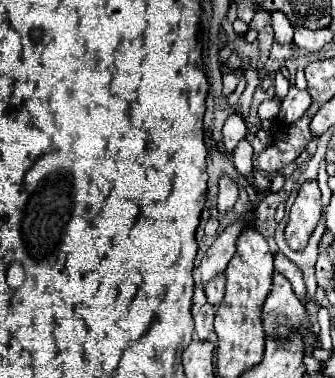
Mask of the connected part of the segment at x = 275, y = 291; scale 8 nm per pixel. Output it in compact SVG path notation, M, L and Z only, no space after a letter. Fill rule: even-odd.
M274 274L272 290L262 308L262 326L266 336L280 336L280 340L292 336L292 332L300 332L308 350L318 342L306 306L296 298L290 282L282 274Z

